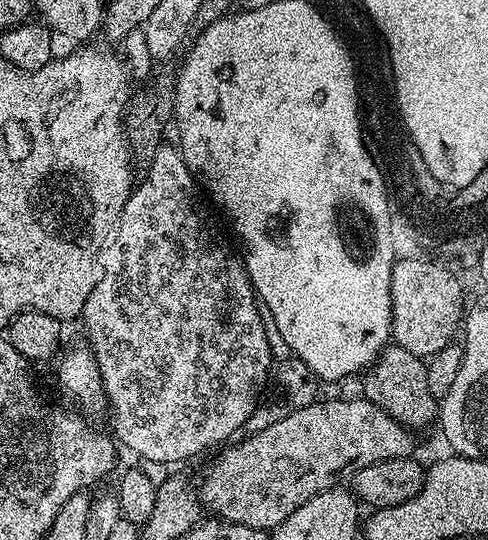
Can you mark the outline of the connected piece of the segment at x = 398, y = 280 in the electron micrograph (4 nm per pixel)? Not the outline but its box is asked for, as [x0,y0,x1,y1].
[390,259,466,358]

